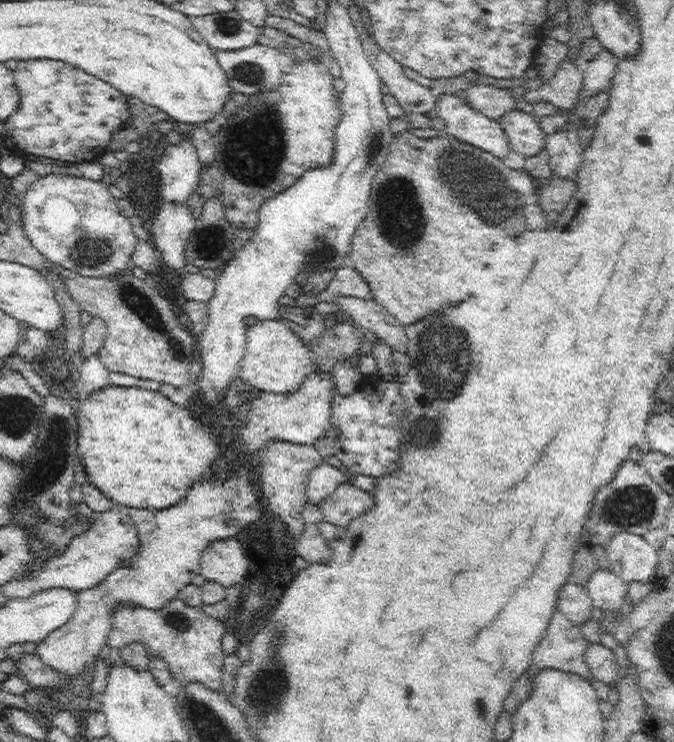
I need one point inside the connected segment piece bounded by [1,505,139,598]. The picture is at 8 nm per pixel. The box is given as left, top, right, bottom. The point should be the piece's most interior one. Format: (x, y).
(113, 539)

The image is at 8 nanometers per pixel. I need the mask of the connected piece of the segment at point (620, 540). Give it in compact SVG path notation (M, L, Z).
M620 534L605 550L607 570L626 584L657 581L658 547L632 534Z

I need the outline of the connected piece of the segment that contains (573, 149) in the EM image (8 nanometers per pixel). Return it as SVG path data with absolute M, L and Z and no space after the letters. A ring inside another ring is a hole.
M566 130L547 136L545 149L549 152L549 167L553 176L567 181L576 181L585 157L585 148L577 133Z

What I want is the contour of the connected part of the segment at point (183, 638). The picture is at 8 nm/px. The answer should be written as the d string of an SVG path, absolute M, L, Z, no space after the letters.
M178 599L158 612L140 607L118 611L108 645L118 650L128 645L142 645L148 658L160 659L168 665L170 678L174 678L178 686L198 683L210 690L223 692L225 656L220 642L226 632L222 621L206 617L201 607L188 608L183 600Z

